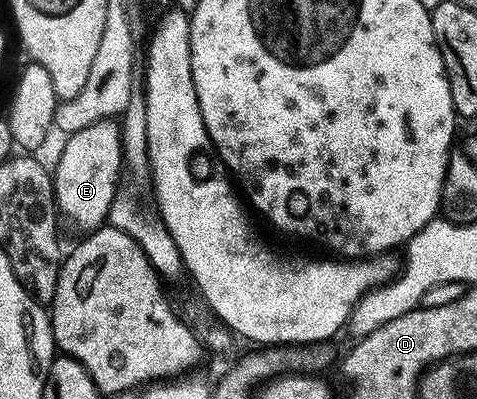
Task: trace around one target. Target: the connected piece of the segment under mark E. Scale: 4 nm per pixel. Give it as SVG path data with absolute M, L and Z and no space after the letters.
M116 118L99 120L85 129L70 134L65 139L65 148L57 159L57 168L52 168L53 192L57 198L57 210L60 218L65 219L81 233L92 233L109 218L112 201L119 194L117 178L123 173L123 156L121 145L121 123Z

